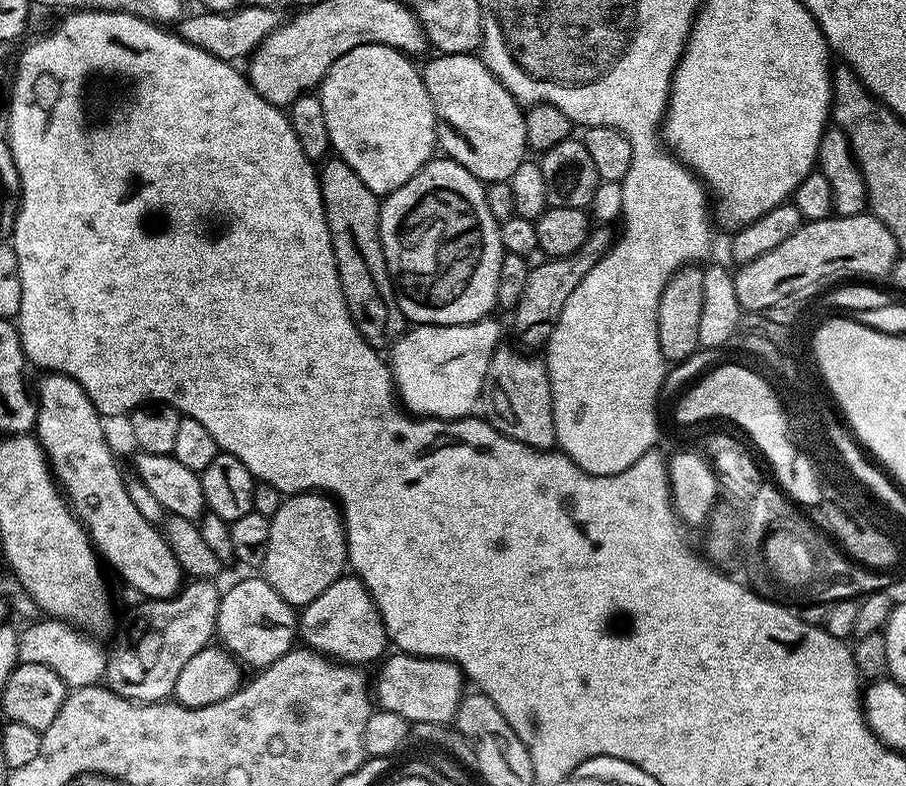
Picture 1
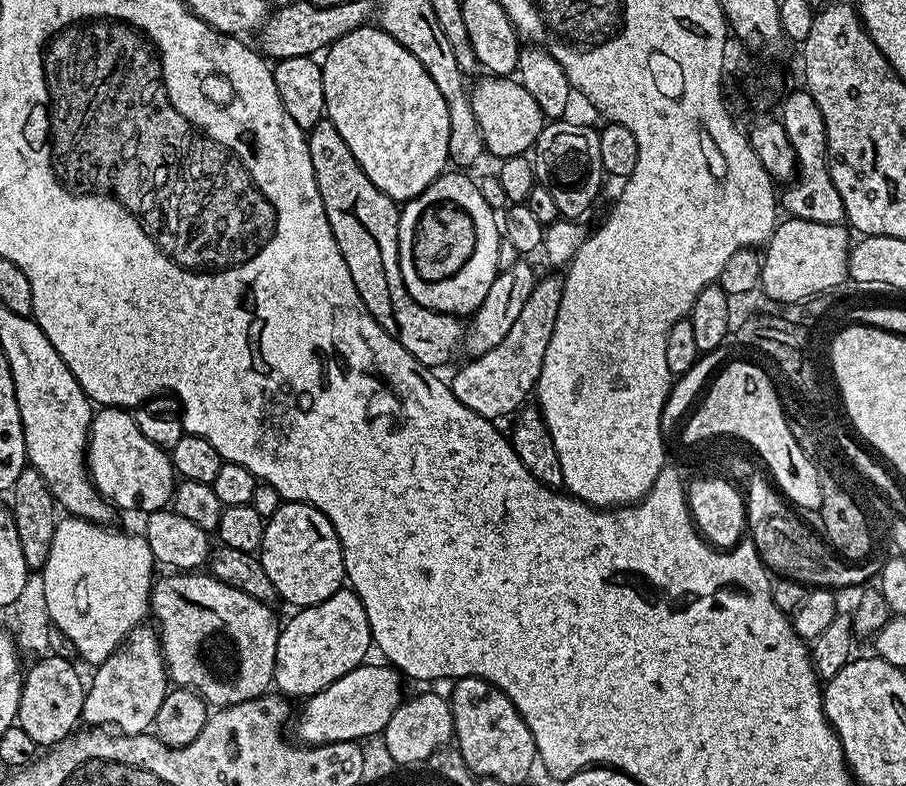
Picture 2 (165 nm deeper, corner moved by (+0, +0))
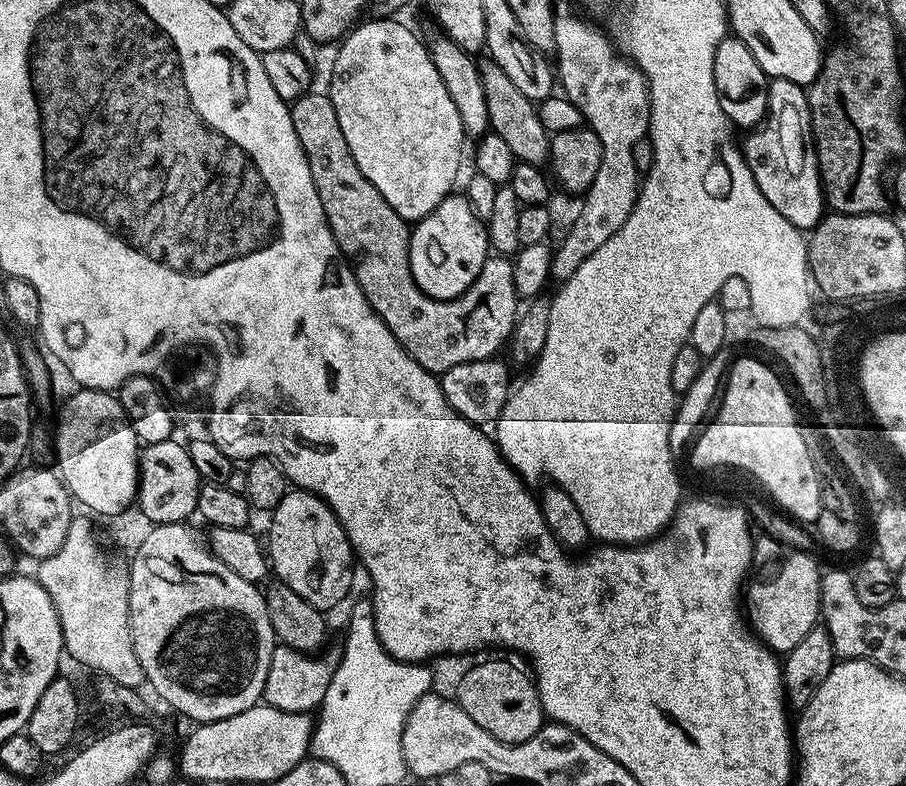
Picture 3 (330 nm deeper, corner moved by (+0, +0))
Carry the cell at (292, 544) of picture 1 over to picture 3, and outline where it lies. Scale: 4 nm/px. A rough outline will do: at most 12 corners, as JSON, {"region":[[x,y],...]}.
{"region":[[321,496],[270,514],[279,583],[321,610],[352,588],[352,543]]}

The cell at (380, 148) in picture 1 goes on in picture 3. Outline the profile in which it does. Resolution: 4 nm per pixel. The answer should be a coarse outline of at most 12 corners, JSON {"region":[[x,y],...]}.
{"region":[[399,19],[343,37],[326,94],[358,170],[415,222],[466,133]]}

